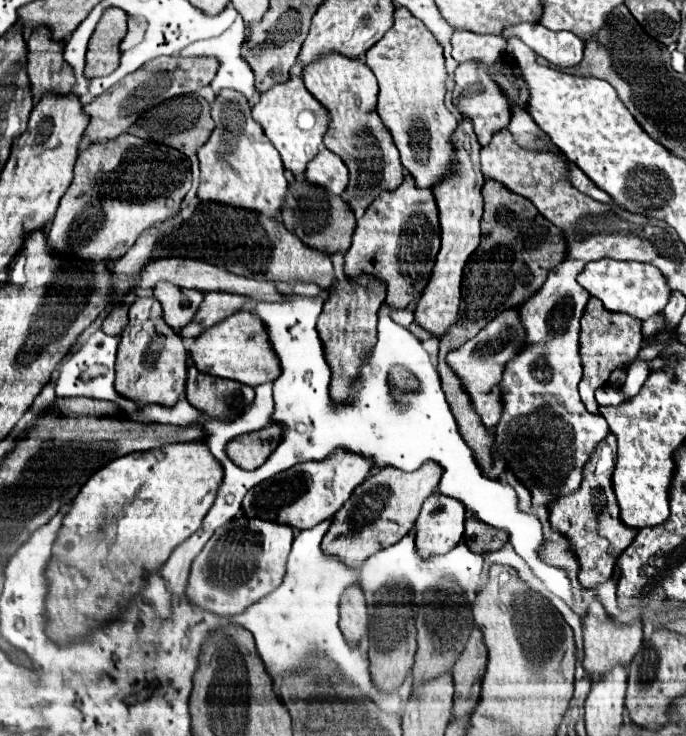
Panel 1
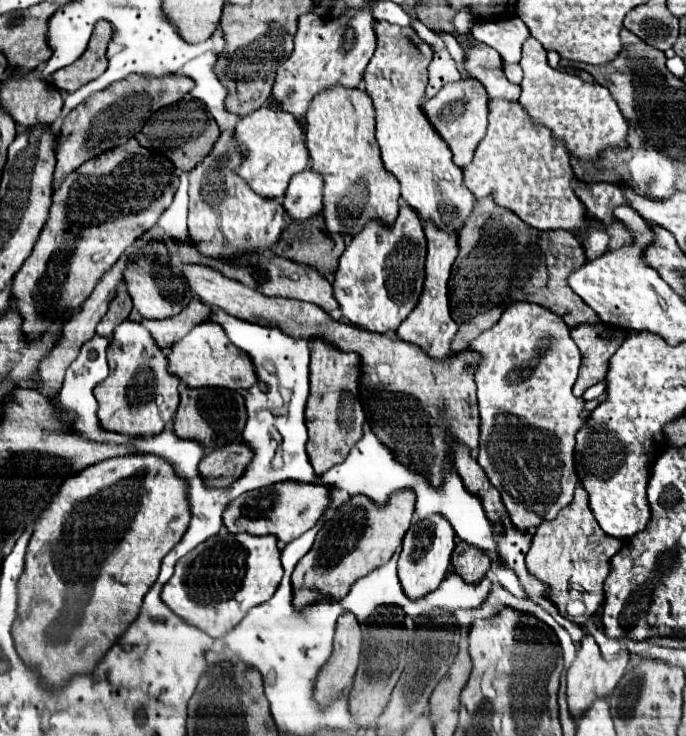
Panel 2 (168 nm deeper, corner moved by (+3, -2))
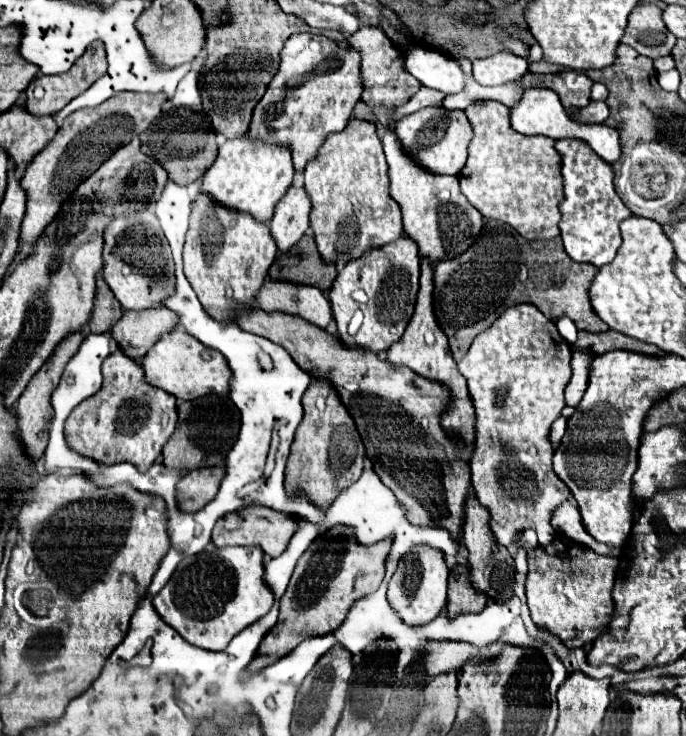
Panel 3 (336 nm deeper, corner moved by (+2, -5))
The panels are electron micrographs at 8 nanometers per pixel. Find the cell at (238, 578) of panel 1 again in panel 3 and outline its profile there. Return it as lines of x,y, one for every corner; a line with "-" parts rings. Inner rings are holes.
209,547
199,555
185,557
177,565
169,583
153,597
153,607
163,621
171,625
185,641
207,651
223,651
237,633
267,615
271,605
273,593
263,583
263,553
259,553
259,547

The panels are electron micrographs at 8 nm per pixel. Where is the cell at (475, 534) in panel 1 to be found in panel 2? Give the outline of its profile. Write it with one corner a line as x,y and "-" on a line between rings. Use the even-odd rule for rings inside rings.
458,540
454,554
452,554
452,566
466,576
468,582
478,582
488,570
490,570
490,558
484,550
478,550
462,540

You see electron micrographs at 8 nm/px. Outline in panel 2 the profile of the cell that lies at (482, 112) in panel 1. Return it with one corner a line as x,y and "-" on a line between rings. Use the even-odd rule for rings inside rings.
460,78
458,82
450,82
442,86
442,90
434,98
426,100
422,106
430,116
430,120
434,122
438,134
442,134
442,138
450,142
450,150
454,150
454,162
458,162
460,168
472,162
478,142
486,136
488,114
490,114
488,102
490,98
486,94
486,88
478,80
472,84
470,78

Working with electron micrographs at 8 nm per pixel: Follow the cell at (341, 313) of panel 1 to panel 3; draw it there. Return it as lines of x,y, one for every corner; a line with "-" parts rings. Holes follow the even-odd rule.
313,377
311,387
303,395
303,407
305,417
297,429
285,469
285,489
291,497
303,493
311,505
327,509
343,489
361,477
365,447
339,395
327,381

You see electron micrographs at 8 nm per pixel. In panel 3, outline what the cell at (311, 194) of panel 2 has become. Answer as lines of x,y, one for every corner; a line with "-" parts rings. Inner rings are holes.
291,187
275,205
269,231
277,243
279,253
287,253
309,229
309,211
311,201
303,187

